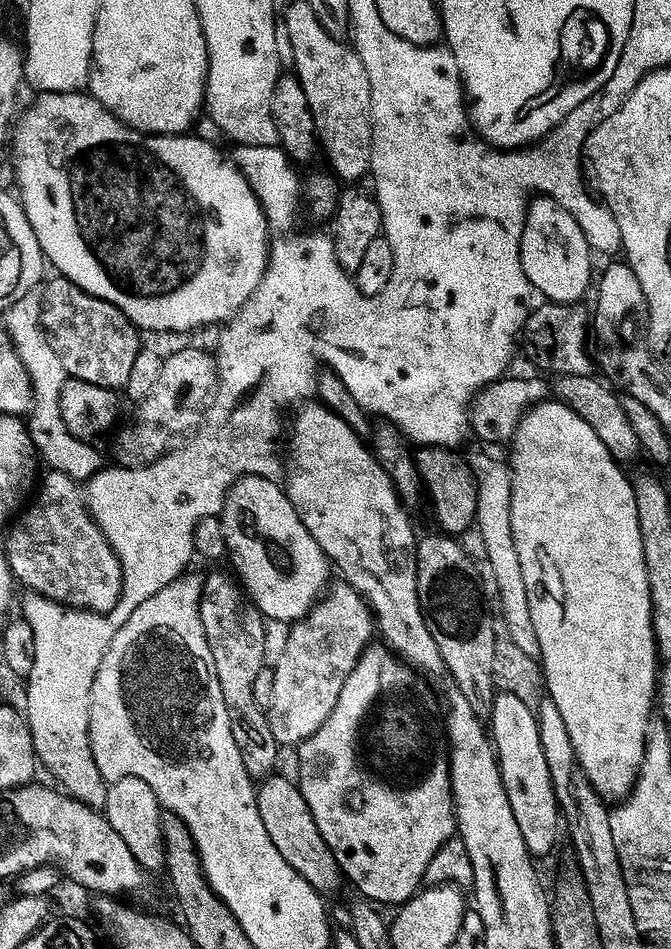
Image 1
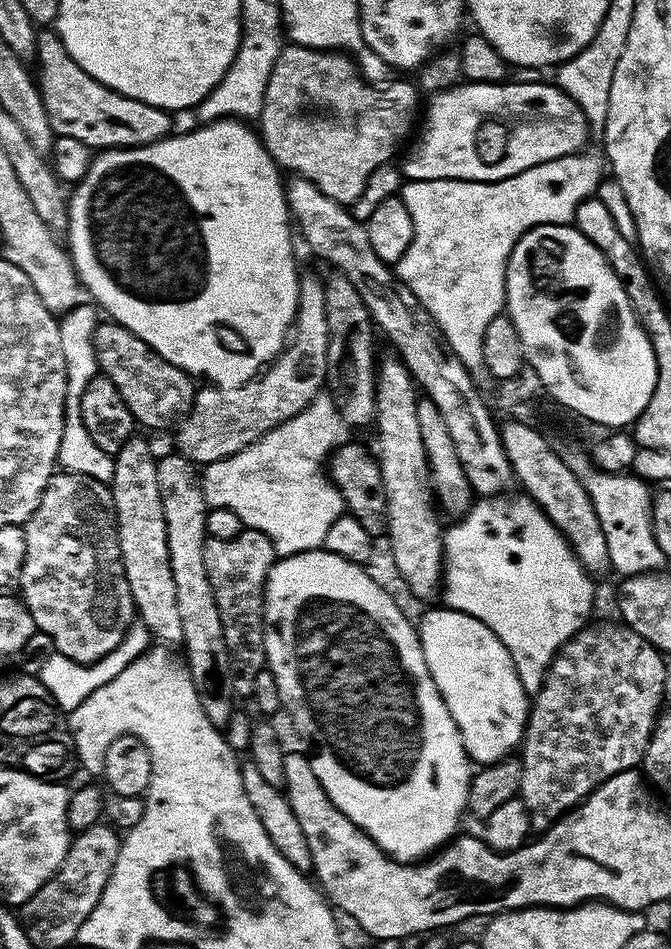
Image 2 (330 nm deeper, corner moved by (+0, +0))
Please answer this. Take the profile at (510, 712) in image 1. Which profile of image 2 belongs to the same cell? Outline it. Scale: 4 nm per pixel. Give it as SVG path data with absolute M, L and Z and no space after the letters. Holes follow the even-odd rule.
M447 606L430 609L418 620L418 631L426 666L458 726L469 761L476 763L477 760L477 765L483 766L497 764L499 760L511 757L521 747L524 739L530 696L519 681L506 646L482 622Z

